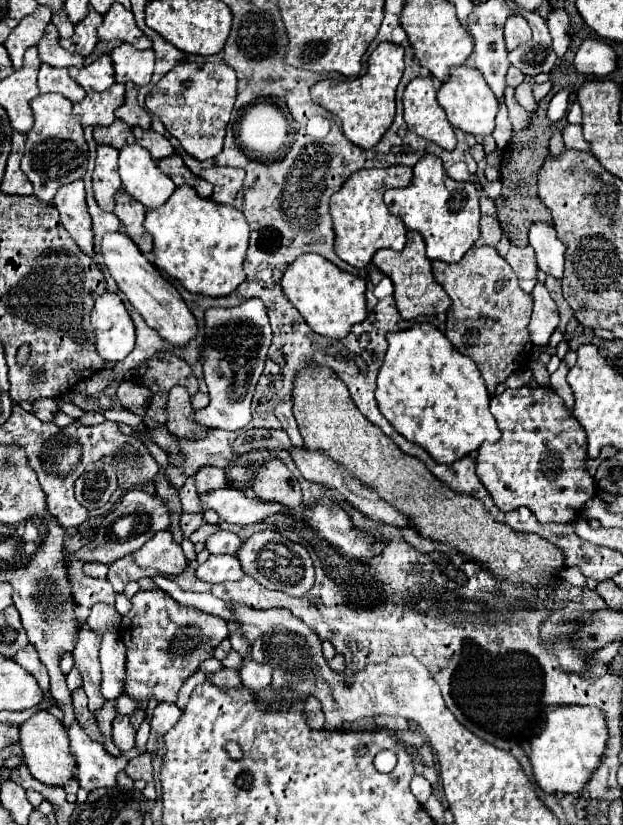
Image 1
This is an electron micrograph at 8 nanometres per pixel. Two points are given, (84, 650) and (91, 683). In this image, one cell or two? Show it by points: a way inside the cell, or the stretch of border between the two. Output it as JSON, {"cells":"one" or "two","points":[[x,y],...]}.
{"cells":"one","points":[[83,667]]}

